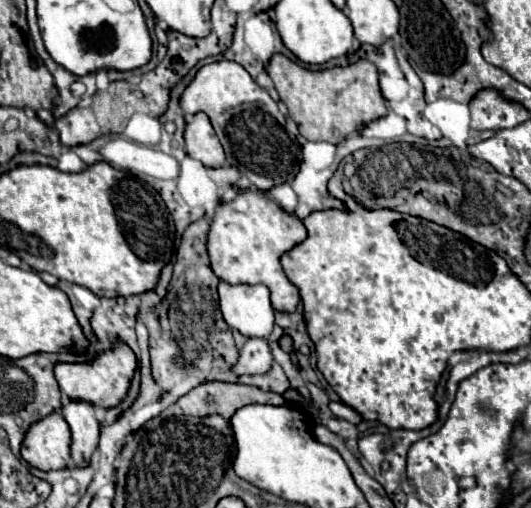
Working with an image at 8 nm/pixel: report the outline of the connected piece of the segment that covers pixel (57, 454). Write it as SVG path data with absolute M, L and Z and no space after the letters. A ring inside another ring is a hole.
M51 413L41 421L35 421L21 443L21 457L41 471L63 469L69 461L71 433L61 413Z

